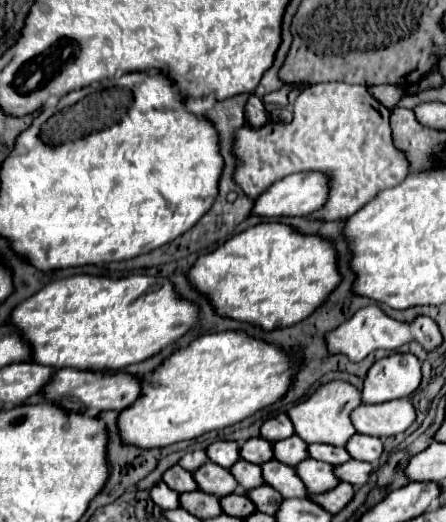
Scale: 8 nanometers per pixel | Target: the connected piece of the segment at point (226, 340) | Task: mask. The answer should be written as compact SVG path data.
M246 332L198 336L142 378L140 398L118 414L120 440L126 446L152 450L232 426L278 402L294 372L296 362L288 354L278 346L246 336Z

